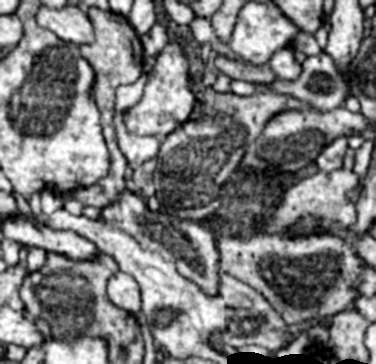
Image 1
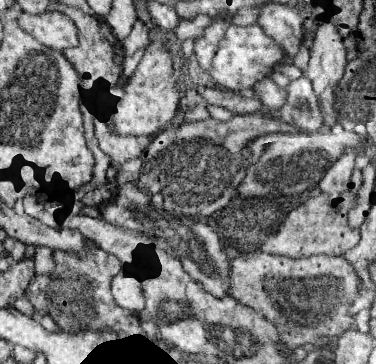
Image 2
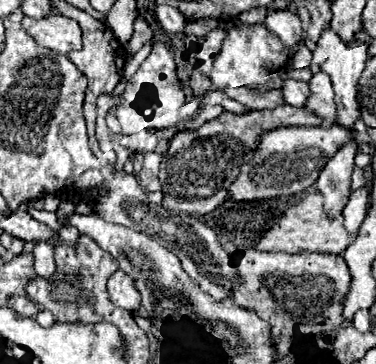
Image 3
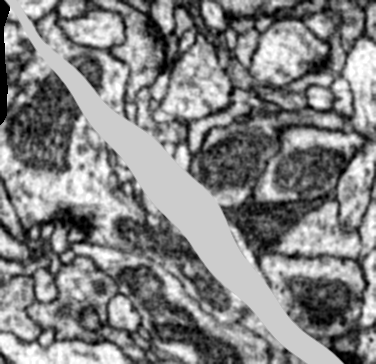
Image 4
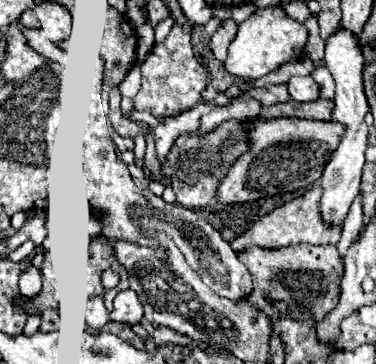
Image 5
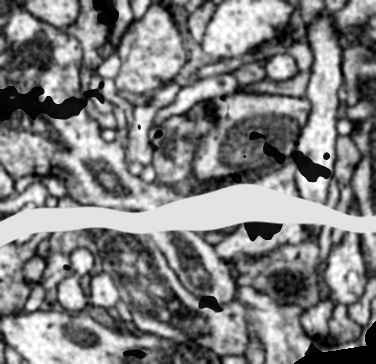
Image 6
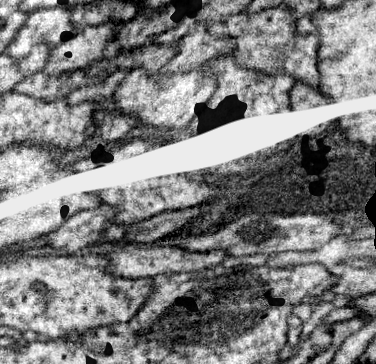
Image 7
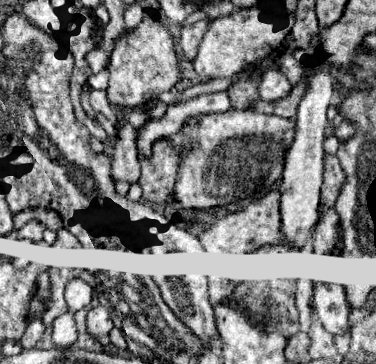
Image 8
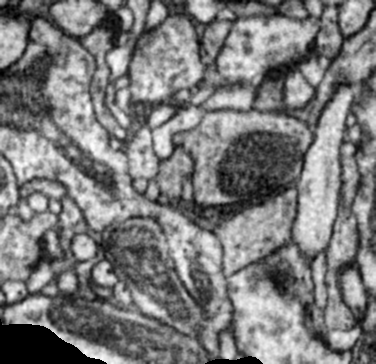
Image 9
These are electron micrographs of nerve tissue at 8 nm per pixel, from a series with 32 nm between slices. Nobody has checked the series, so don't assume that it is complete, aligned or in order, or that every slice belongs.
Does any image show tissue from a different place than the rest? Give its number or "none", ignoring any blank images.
7

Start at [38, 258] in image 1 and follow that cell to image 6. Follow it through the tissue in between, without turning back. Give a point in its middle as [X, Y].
[34, 268]

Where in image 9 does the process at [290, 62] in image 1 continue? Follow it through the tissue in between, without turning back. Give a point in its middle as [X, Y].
[297, 93]

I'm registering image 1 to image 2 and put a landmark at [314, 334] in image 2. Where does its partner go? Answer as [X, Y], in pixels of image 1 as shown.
[307, 313]

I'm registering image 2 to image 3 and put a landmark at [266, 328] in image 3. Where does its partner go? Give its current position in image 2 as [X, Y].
[269, 330]

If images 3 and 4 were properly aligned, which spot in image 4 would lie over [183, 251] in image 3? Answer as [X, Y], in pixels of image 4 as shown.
[184, 274]

